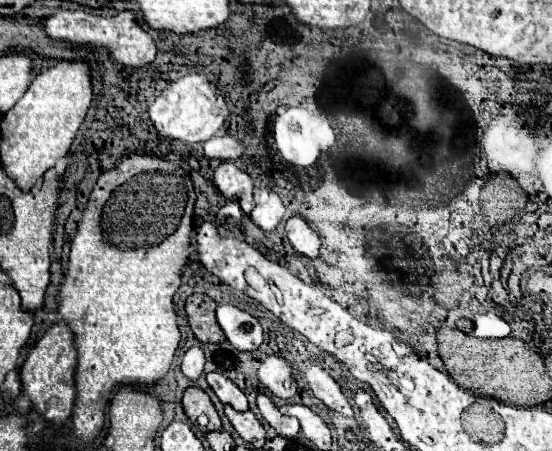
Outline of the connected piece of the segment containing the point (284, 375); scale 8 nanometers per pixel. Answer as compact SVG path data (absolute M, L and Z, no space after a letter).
M271 355L261 363L257 377L281 401L287 401L297 393L297 383L291 377L289 363L277 355Z

